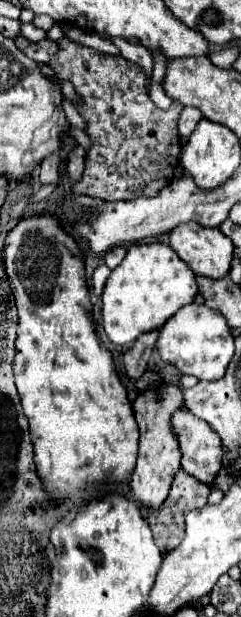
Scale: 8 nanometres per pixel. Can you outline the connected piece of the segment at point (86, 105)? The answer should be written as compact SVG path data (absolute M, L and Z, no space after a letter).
M61 38L59 46L59 52L49 64L61 80L73 82L75 94L81 98L77 110L87 122L85 132L91 140L83 176L79 182L73 182L71 194L85 194L109 202L159 194L173 180L179 164L181 138L177 120L185 106L173 100L169 110L157 108L149 98L143 68L121 56L85 48L69 38Z

